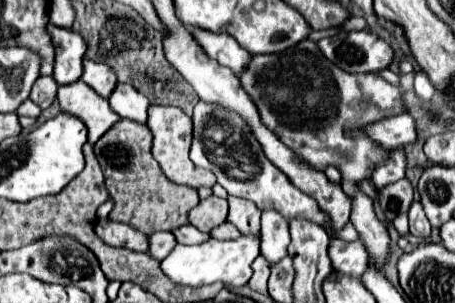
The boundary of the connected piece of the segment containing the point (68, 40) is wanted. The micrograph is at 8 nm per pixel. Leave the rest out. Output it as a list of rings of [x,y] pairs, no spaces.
[[[55,25],[47,27],[53,43],[55,43],[55,81],[59,85],[75,83],[83,75],[83,57],[87,51],[87,43],[79,33],[71,29],[61,29]]]

